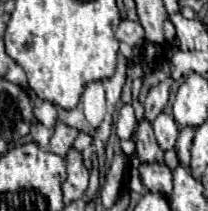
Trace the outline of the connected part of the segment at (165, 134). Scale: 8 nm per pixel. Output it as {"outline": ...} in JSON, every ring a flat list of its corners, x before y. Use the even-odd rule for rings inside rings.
{"outline":[[162,112,162,114,156,116,156,120,154,120,152,124,154,124,154,134,156,134,158,146,160,146,162,150,174,148,176,138,178,138,178,124,174,122,174,118]]}

